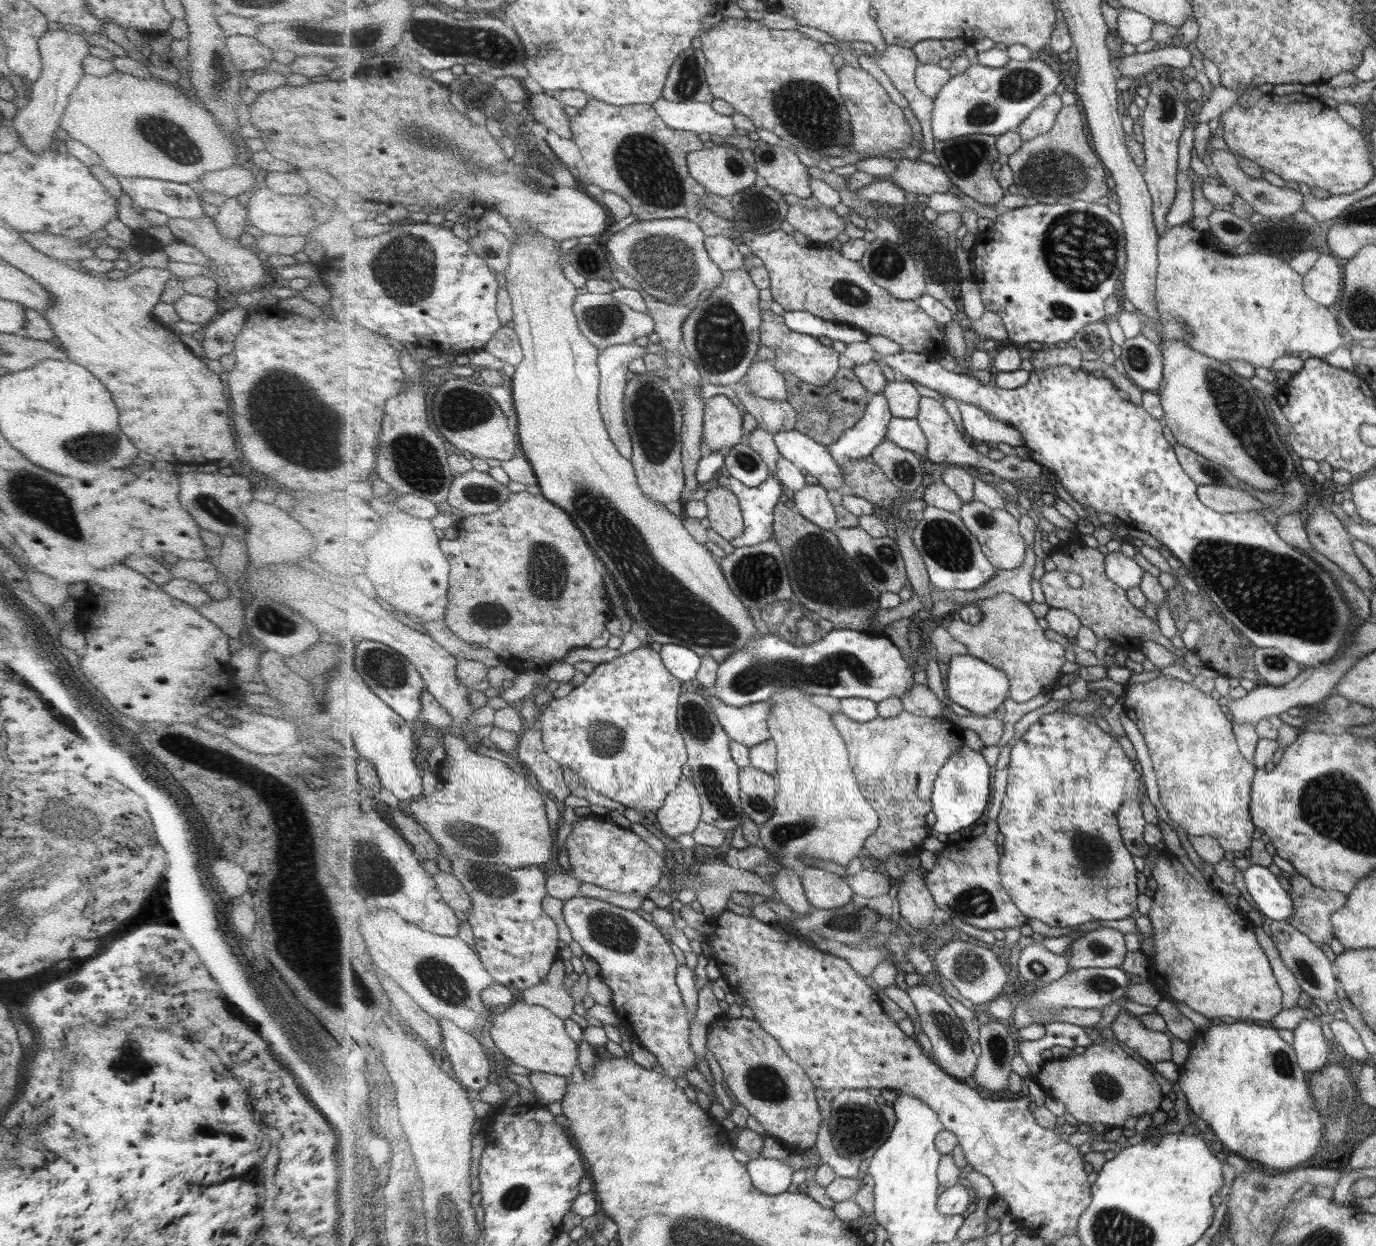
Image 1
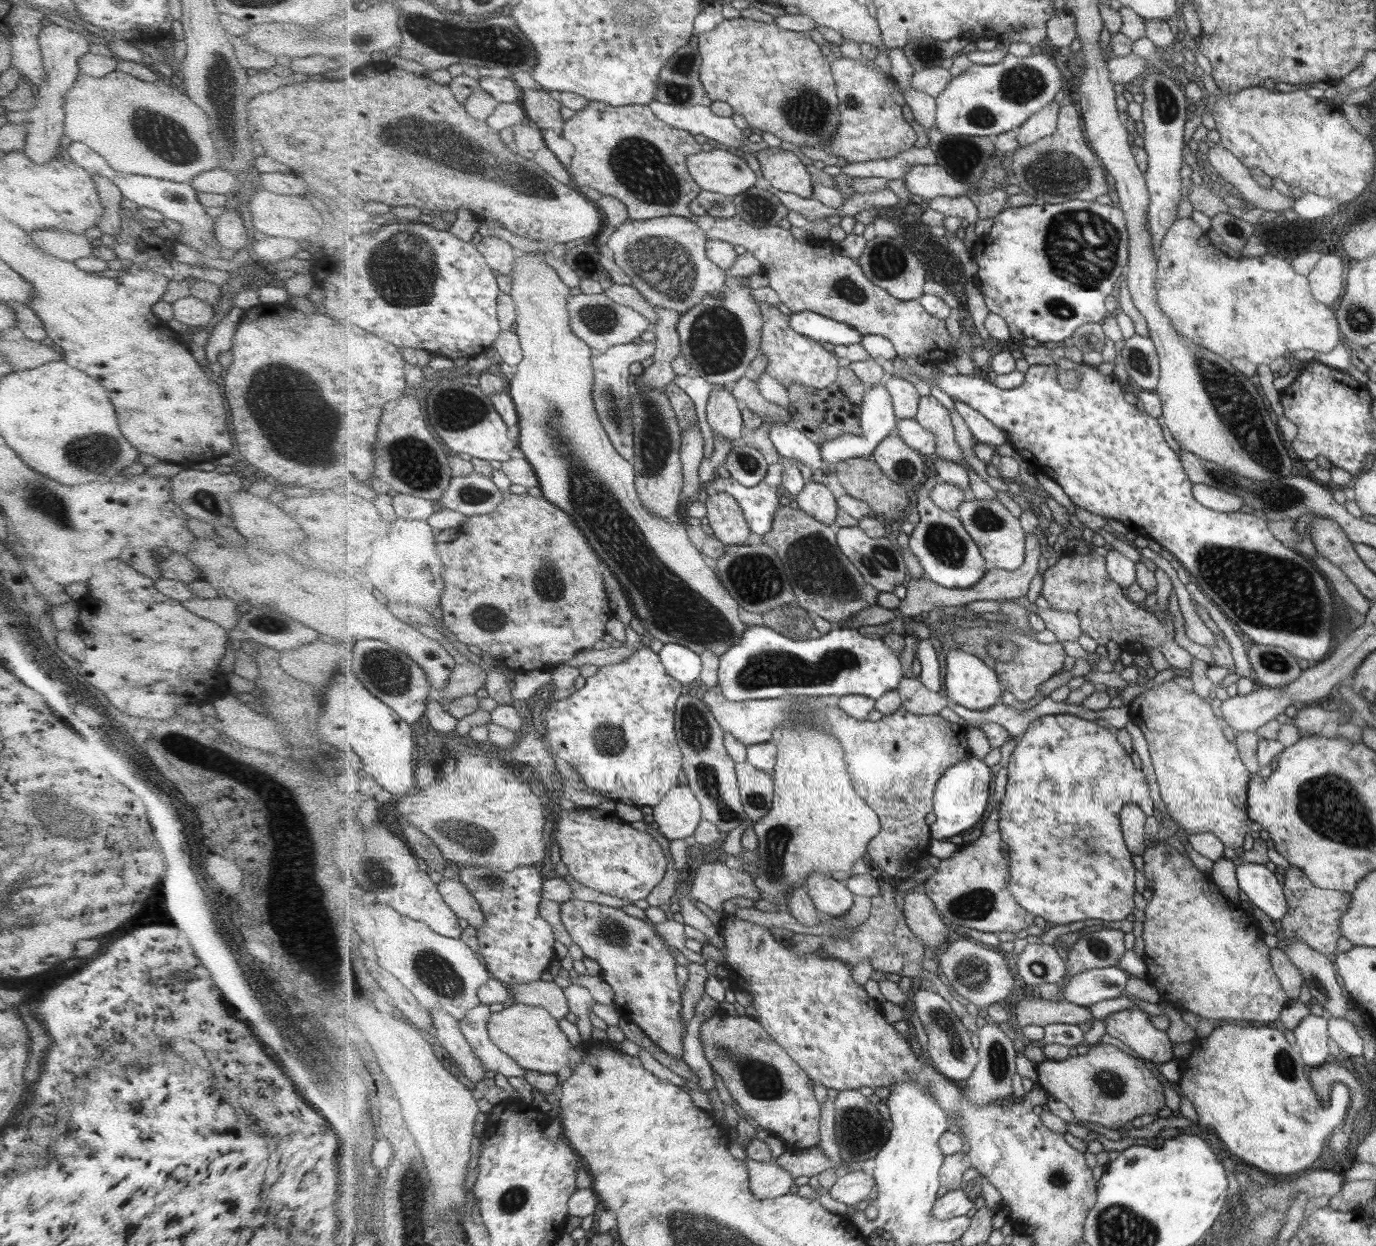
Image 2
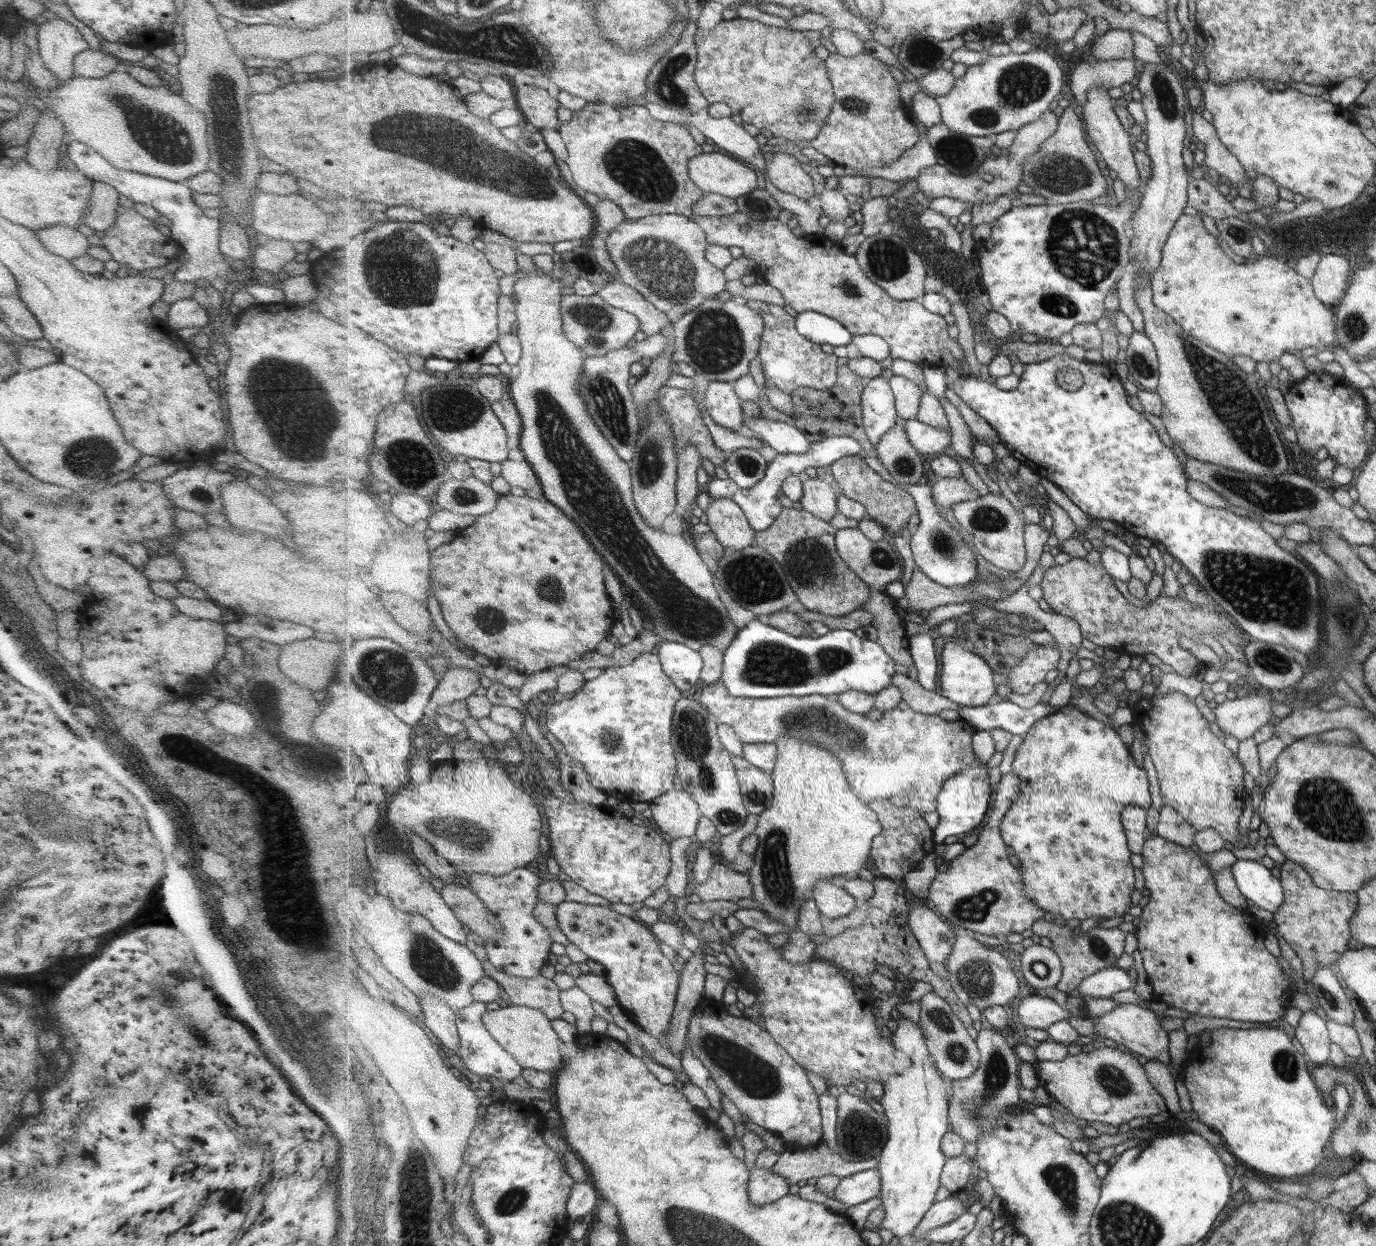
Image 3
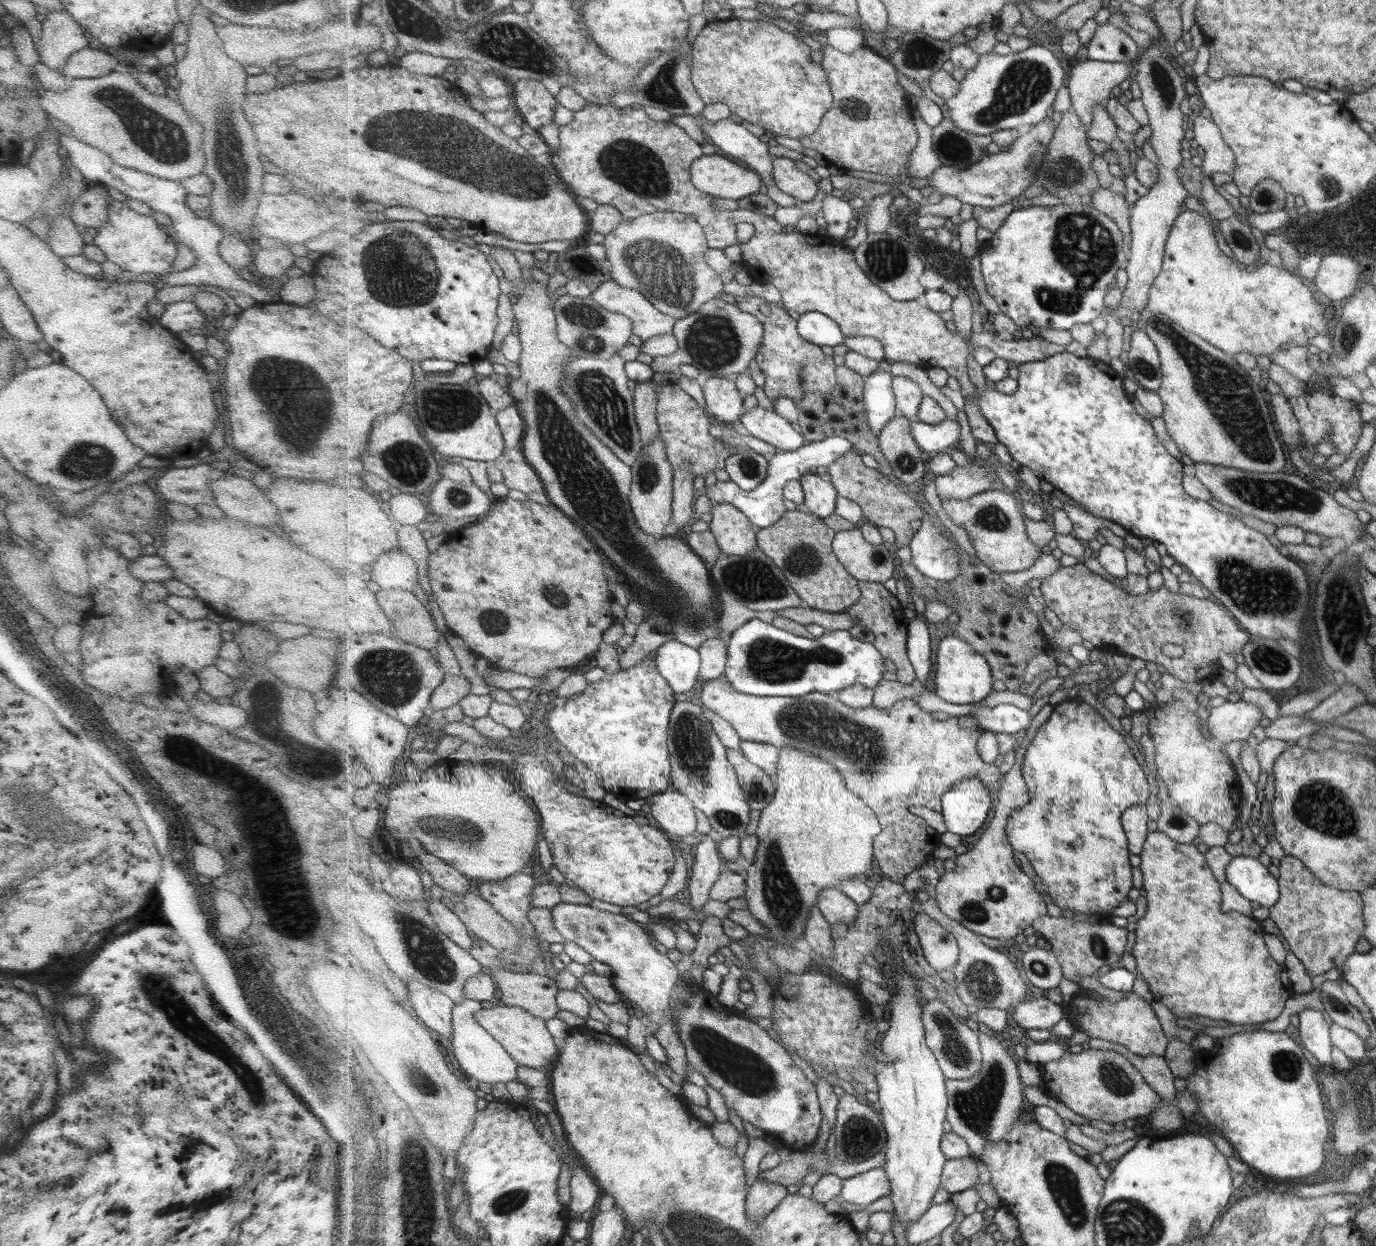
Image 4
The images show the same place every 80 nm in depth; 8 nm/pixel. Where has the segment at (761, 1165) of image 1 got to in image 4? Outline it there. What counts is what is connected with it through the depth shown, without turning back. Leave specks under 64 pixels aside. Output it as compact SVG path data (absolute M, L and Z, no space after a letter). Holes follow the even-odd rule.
M757 1177L746 1198L747 1216L752 1222L760 1222L771 1214L787 1195L789 1192L785 1186L768 1182L768 1180L760 1180Z

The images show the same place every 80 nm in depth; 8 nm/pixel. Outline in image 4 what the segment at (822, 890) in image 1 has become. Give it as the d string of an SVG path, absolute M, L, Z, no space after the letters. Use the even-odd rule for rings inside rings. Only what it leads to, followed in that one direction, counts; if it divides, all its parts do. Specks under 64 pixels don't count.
M837 887L823 889L819 897L818 907L831 926L834 924L853 926L856 922L857 910L860 909L854 900L851 900Z

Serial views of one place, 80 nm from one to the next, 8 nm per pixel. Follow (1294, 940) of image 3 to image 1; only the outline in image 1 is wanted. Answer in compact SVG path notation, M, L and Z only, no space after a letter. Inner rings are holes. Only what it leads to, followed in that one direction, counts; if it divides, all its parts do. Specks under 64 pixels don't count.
M1297 872L1286 875L1286 877L1289 883L1288 894L1294 905L1290 917L1286 918L1287 923L1299 931L1299 933L1307 936L1307 939L1313 945L1320 947L1323 944L1329 944L1334 938L1334 926L1330 921L1332 912L1339 910L1343 905L1347 904L1347 896L1343 896L1343 893L1334 890L1320 889Z

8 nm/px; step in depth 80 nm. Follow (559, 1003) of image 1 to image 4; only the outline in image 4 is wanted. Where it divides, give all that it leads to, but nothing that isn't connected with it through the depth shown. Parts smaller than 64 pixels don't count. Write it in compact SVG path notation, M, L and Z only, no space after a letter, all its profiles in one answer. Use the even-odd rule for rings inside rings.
M507 969L488 971L502 992L504 1005L517 1006L537 1018L551 1020L557 1016L560 988L552 977L534 973L513 973Z

